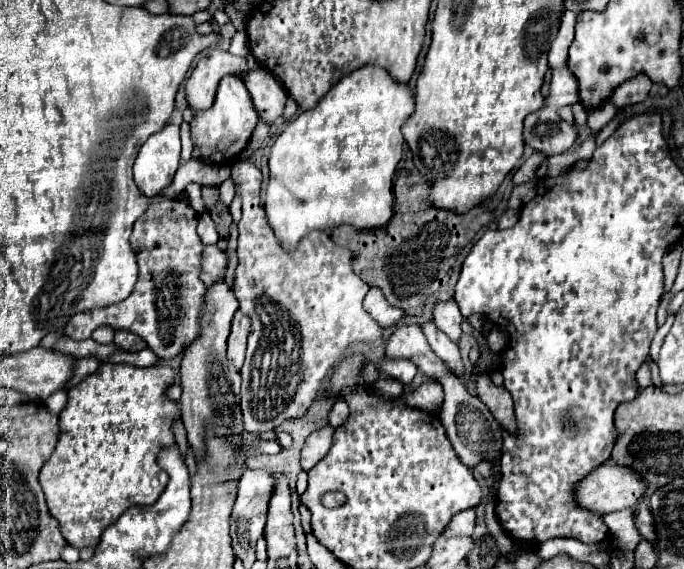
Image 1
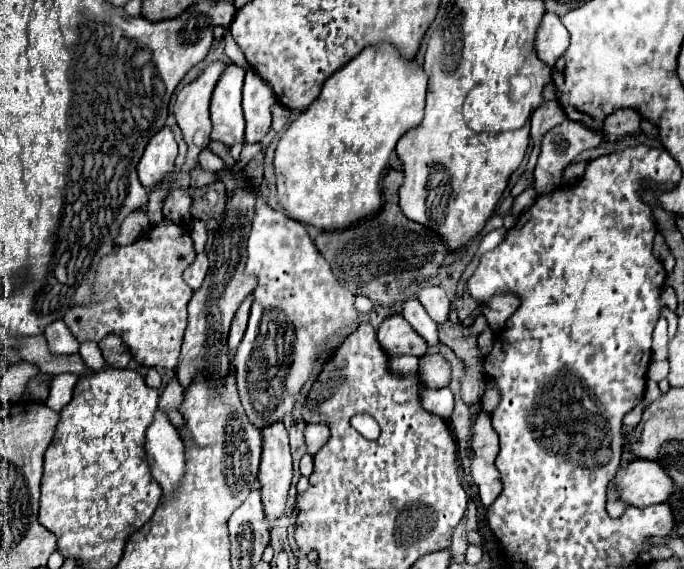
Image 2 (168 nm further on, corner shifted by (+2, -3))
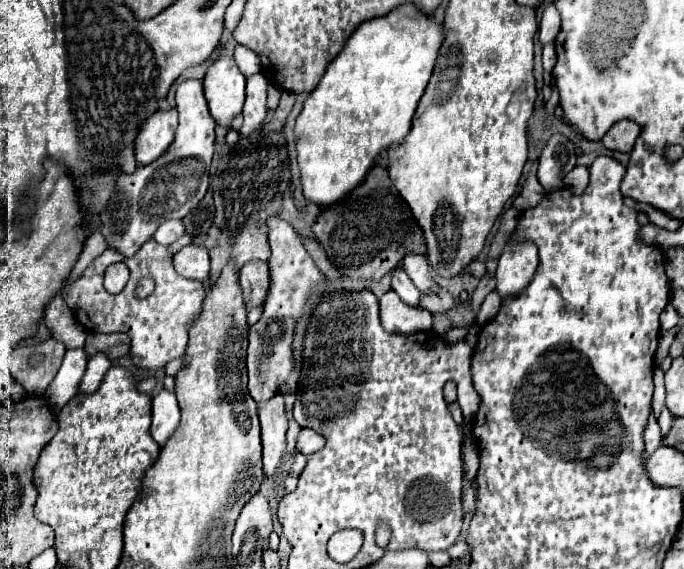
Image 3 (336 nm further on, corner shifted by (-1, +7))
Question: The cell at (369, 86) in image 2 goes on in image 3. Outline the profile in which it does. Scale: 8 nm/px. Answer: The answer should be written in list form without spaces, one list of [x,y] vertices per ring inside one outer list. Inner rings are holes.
[[[415,6],[395,8],[395,12],[387,14],[387,18],[373,18],[355,30],[339,58],[327,66],[321,82],[305,100],[295,122],[297,162],[305,200],[321,208],[337,204],[343,196],[355,190],[359,182],[363,182],[367,170],[373,166],[381,150],[405,140],[405,136],[411,132],[411,120],[417,104],[431,78],[441,40],[441,26],[435,24],[433,18],[419,14]]]

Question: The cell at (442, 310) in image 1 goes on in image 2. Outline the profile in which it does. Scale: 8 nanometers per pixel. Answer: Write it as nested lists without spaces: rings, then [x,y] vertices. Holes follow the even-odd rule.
[[[428,286],[428,288],[422,288],[416,296],[422,302],[422,306],[426,308],[428,316],[436,324],[444,324],[444,320],[448,320],[450,298],[446,296],[444,288],[440,288],[440,286]]]

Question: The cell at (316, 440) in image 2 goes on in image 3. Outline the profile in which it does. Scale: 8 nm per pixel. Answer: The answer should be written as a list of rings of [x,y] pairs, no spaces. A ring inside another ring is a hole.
[[[303,428],[299,438],[297,438],[297,450],[301,450],[303,454],[313,454],[317,450],[321,450],[325,446],[325,436],[311,430],[311,428]]]

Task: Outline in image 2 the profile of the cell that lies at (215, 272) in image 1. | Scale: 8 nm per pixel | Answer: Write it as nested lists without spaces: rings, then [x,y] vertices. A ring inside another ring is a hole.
[[[198,254],[196,260],[184,270],[184,282],[192,290],[198,290],[206,278],[206,272],[208,272],[208,258],[206,258],[206,254]]]

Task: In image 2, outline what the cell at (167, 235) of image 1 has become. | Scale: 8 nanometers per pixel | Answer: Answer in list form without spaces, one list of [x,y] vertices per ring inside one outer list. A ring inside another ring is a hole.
[[[164,220],[162,226],[150,228],[144,236],[128,246],[114,248],[104,260],[100,260],[100,268],[96,272],[96,292],[100,292],[100,300],[96,304],[78,304],[64,314],[66,326],[72,330],[78,342],[100,342],[108,334],[118,334],[130,348],[134,360],[148,368],[168,368],[174,370],[180,358],[180,346],[186,330],[186,306],[194,294],[194,290],[182,280],[182,272],[196,258],[190,234],[186,226],[176,226]]]

